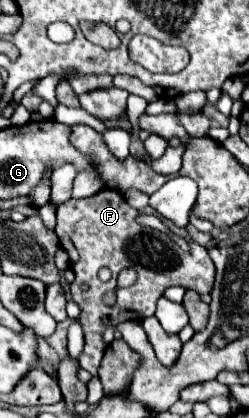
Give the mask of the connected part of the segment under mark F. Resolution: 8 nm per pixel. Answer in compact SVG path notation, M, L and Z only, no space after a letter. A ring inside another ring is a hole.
M102 190L90 198L68 200L58 206L56 214L56 234L62 248L68 252L72 270L76 274L76 280L70 286L72 300L82 308L80 324L84 328L86 344L80 356L80 366L92 376L98 376L98 366L104 354L100 324L102 316L108 316L114 326L124 320L142 320L156 312L158 298L170 286L180 286L198 294L210 294L214 288L216 268L208 256L208 250L188 240L190 250L184 252L168 234L140 226L136 222L136 210L116 190ZM102 266L108 266L112 270L112 278L108 282L102 282L98 278L98 270ZM122 268L134 268L138 272L138 280L130 288L120 288L116 284L118 272ZM82 284L88 284L86 292L82 292ZM110 290L114 290L118 296L114 306L108 306L102 300Z

